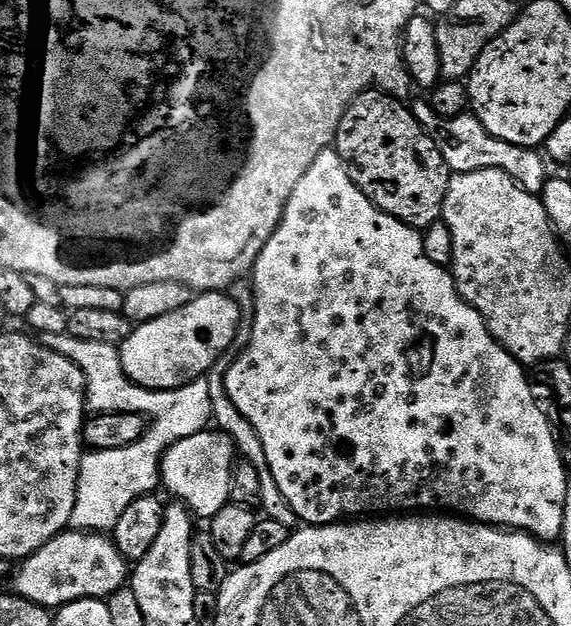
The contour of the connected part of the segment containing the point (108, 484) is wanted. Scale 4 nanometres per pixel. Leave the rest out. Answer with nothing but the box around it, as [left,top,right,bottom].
[42,332,213,533]

